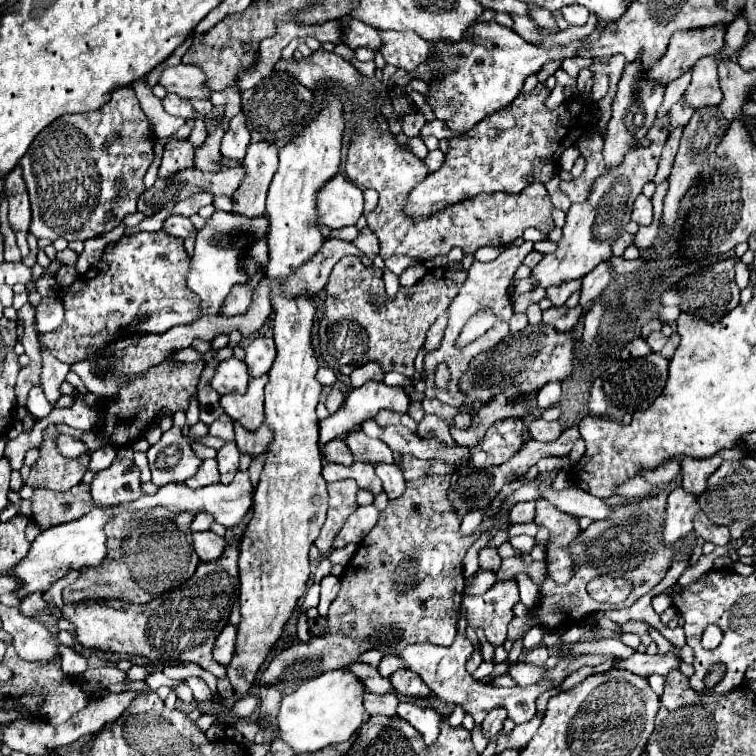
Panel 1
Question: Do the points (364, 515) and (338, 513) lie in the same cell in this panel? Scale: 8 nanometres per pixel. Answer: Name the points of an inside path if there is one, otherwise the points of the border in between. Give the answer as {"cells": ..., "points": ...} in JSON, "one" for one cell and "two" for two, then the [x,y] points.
{"cells":"two","points":[[332,551],[334,539],[345,525],[347,518],[358,508],[358,505]]}

